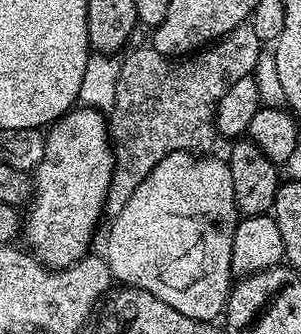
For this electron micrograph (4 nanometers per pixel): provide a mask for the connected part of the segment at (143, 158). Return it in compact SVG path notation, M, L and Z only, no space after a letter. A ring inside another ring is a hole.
M242 23L218 42L189 56L167 56L146 44L122 58L116 80L114 106L108 111L110 145L114 147L114 175L106 197L107 215L113 216L128 204L132 192L168 156L177 150L205 155L216 139L218 101L236 80L251 77L264 53L256 29Z

